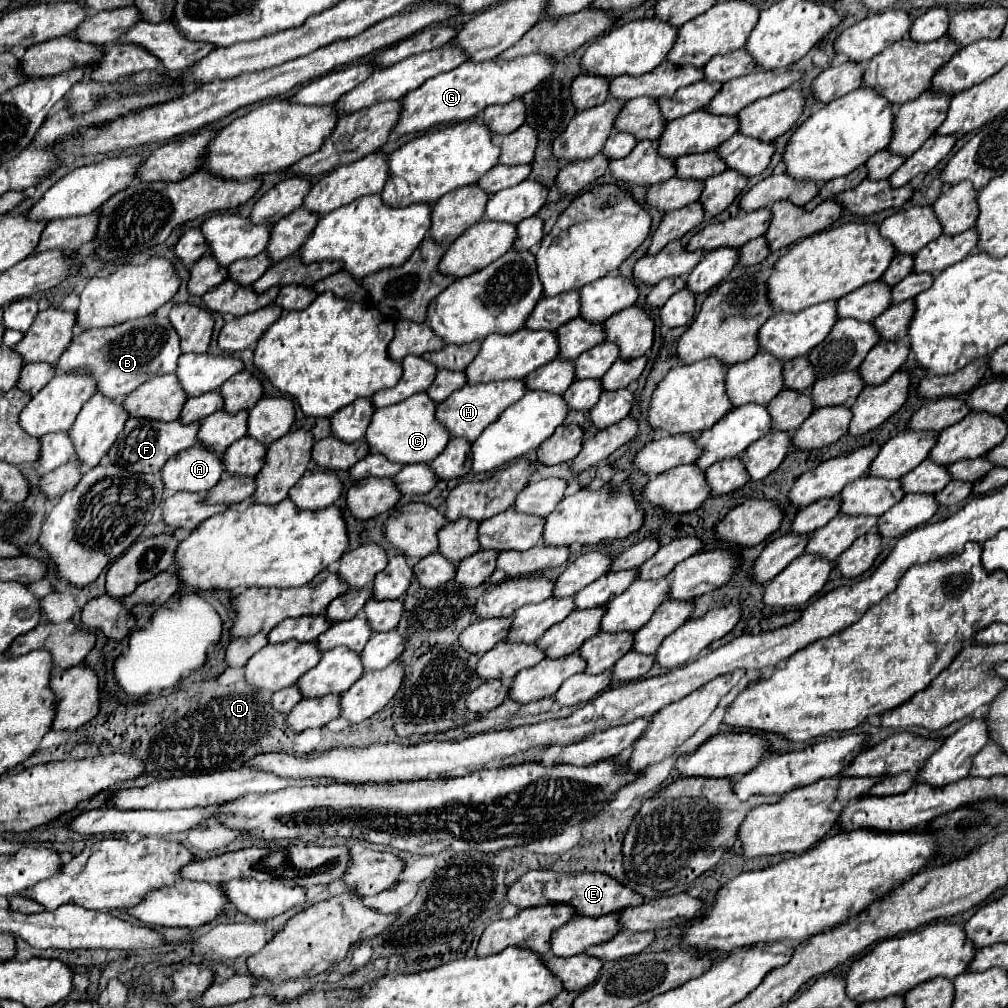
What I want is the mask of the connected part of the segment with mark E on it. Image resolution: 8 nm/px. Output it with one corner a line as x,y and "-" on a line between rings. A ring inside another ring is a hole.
528,871
514,885
510,885
506,899
518,909
546,903
566,903
574,907
578,915
586,917
600,917
642,903
642,897
638,893
634,893
626,885
620,885
616,879
604,873
556,873
556,871

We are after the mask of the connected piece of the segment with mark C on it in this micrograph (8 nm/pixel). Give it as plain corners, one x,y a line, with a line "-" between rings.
418,393
400,401
392,407
376,409
372,423
366,433
366,441
372,451
386,455
390,461
396,463
430,463
444,451
444,445
450,441
450,433
444,425
438,425
436,419
438,403
432,401
426,393

